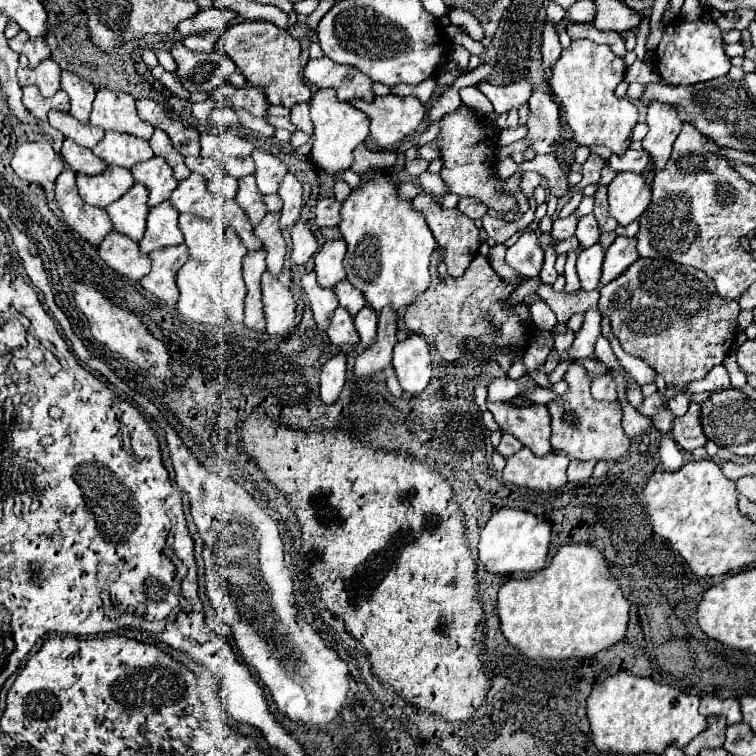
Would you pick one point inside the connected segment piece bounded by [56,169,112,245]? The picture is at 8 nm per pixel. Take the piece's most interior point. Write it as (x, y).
(92, 223)

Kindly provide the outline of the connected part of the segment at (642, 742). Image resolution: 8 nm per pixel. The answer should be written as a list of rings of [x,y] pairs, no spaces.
[[[620,671],[598,683],[588,701],[586,713],[594,743],[600,751],[610,753],[662,753],[668,745],[686,747],[700,731],[706,729],[706,717],[698,713],[700,697],[678,691],[670,685],[660,685],[646,677],[636,677]]]

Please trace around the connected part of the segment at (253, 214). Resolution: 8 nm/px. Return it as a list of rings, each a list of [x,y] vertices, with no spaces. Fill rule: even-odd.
[[[248,175],[248,177],[240,179],[240,189],[236,193],[236,203],[246,211],[246,215],[252,221],[252,225],[258,225],[260,219],[268,213],[262,197],[264,195],[258,191],[254,175]]]

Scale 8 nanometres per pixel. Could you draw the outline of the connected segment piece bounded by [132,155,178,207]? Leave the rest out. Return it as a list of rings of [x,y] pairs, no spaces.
[[[158,155],[148,159],[148,163],[136,163],[136,167],[132,167],[132,175],[134,181],[144,183],[150,189],[150,199],[148,199],[150,207],[166,201],[178,185],[170,165]]]

